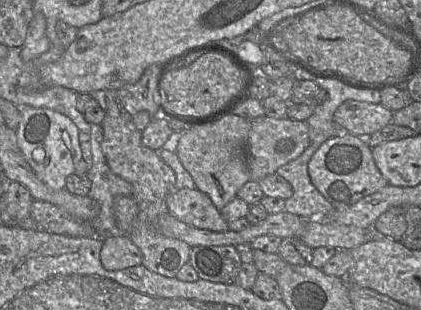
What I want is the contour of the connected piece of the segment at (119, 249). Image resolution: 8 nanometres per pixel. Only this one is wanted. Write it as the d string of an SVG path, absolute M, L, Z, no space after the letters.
M128 235L104 238L100 251L100 261L104 269L117 271L142 264L141 250Z

